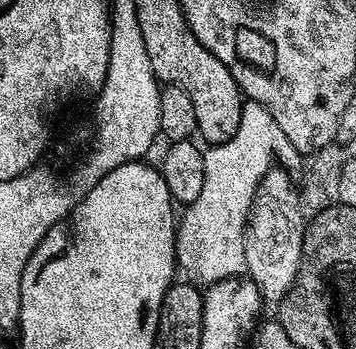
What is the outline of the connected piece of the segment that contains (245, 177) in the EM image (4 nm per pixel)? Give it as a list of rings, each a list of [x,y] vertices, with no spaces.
[[[247,100],[242,106],[240,127],[236,127],[236,135],[219,145],[211,145],[204,152],[204,188],[200,195],[190,205],[185,206],[180,220],[176,225],[176,240],[174,255],[179,270],[187,273],[191,282],[202,287],[215,285],[229,277],[237,277],[246,273],[244,259],[244,235],[246,234],[246,214],[252,194],[262,181],[265,173],[275,164],[274,157],[278,157],[277,164],[287,170],[299,168],[300,154],[294,150],[292,143],[288,143],[288,135],[280,131],[276,119],[260,103]]]

